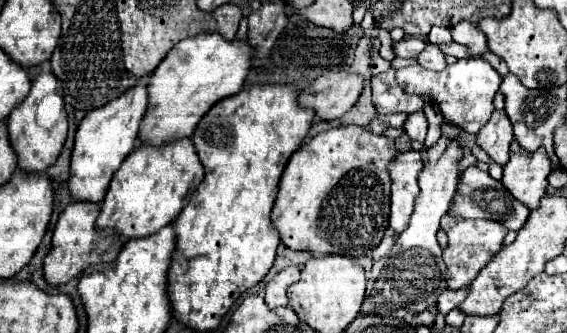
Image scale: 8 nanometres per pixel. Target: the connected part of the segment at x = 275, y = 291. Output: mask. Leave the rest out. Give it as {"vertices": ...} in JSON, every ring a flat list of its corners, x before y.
{"vertices":[[290,266,284,268,282,272,278,272,268,284,266,284,266,304,270,308,278,308,278,306,288,306,288,298,286,298,286,288,294,282,300,280,300,268]]}

